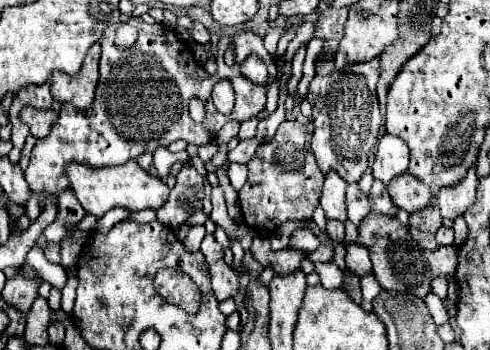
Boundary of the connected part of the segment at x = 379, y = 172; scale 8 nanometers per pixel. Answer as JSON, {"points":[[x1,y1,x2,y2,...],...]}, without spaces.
{"points":[[387,133,377,145,373,177,381,179,383,183,389,183,393,177,405,173,407,165,409,165,409,147,405,147,405,141]]}

